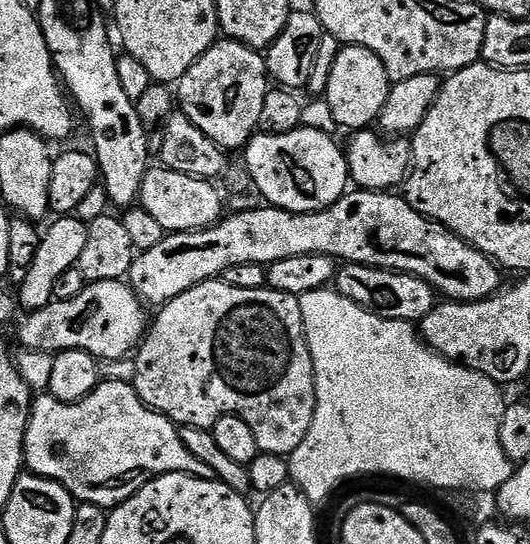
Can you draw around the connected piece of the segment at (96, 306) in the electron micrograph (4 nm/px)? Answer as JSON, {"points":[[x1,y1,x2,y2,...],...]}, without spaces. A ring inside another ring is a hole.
{"points":[[124,281,88,283,73,299,56,300,46,307,26,313,26,317,19,324,18,343,24,348,54,354,67,349,83,349,100,361,126,359,144,339,147,330,147,316,145,320,144,310,146,311,141,298]]}

